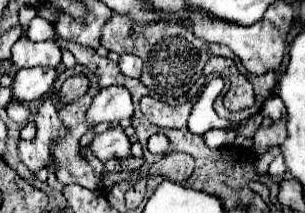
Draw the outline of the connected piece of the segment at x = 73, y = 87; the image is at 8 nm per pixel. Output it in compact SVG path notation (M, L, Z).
M74 75L70 79L66 79L62 91L60 91L60 97L64 101L76 101L78 97L82 97L88 89L88 79L84 75Z

